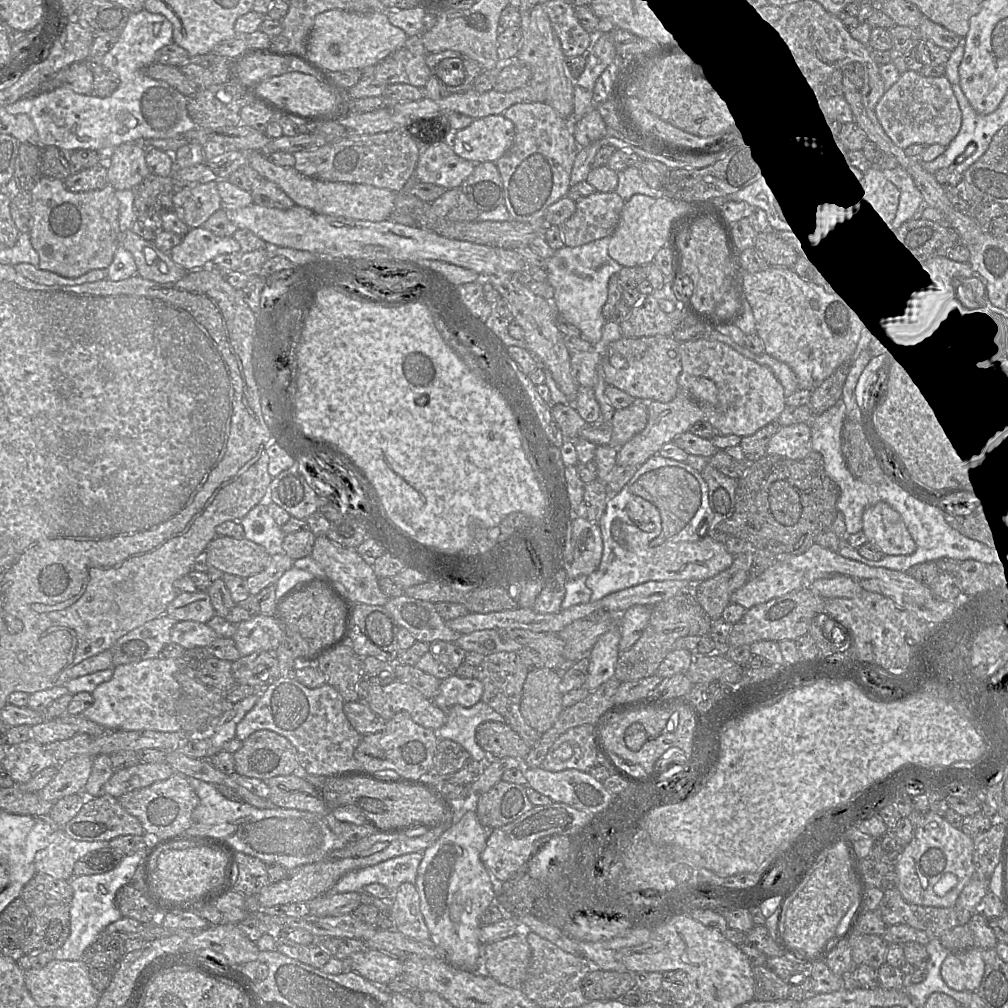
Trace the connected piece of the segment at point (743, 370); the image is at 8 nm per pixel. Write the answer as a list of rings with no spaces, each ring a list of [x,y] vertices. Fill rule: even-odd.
[[[699,338],[679,344],[682,371],[678,377],[680,389],[686,390],[692,401],[704,412],[704,420],[715,427],[720,435],[753,435],[767,424],[777,421],[786,408],[784,389],[772,371],[739,354],[728,345],[708,338]]]

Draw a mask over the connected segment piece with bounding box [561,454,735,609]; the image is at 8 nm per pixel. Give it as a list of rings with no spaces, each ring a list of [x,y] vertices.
[[[653,455],[638,467],[632,479],[618,494],[611,495],[608,491],[606,508],[598,522],[603,540],[600,565],[589,576],[582,575],[567,580],[561,608],[595,602],[613,592],[648,581],[685,581],[697,584],[713,578],[728,569],[735,557],[727,551],[724,543],[706,535],[712,519],[708,485],[700,472],[685,462]]]

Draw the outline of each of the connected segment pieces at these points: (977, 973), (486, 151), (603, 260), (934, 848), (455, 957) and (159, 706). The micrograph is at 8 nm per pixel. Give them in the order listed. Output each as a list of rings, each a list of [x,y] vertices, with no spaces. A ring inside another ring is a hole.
[[[965,949],[950,952],[941,965],[941,977],[955,991],[975,992],[984,974],[982,950]]]
[[[500,115],[474,119],[466,128],[451,135],[451,147],[456,155],[475,164],[495,163],[513,144],[515,126]]]
[[[610,236],[577,247],[555,250],[555,254],[544,259],[547,282],[554,289],[552,304],[558,317],[566,323],[577,327],[581,338],[597,346],[602,337],[606,319],[602,314],[607,301],[608,282],[612,275],[618,274],[622,266],[608,254]]]
[[[914,811],[908,817],[902,818],[909,818],[913,825],[914,829],[914,836],[911,842],[903,848],[903,851],[896,859],[895,863],[895,871],[897,874],[897,889],[902,895],[902,897],[910,904],[920,905],[920,906],[929,906],[929,907],[940,907],[940,908],[947,908],[953,907],[956,905],[957,899],[962,892],[963,888],[967,885],[967,883],[974,877],[974,862],[973,862],[973,855],[974,855],[974,839],[964,833],[961,829],[955,828],[952,826],[944,816],[939,816],[932,811],[928,812],[918,812]]]
[[[473,810],[467,811],[457,823],[453,824],[450,828],[444,831],[443,834],[439,837],[439,839],[432,846],[428,847],[423,852],[423,857],[418,866],[415,881],[415,885],[420,896],[421,913],[428,927],[431,941],[438,949],[440,949],[440,951],[443,953],[443,958],[449,964],[465,971],[481,971],[482,945],[480,944],[479,941],[479,930],[481,927],[480,916],[490,905],[490,903],[496,898],[496,893],[493,890],[493,885],[489,876],[489,871],[487,870],[487,868],[485,867],[485,865],[481,860],[481,854],[484,851],[488,840],[488,831],[489,830],[480,823],[476,811]]]
[[[159,656],[139,662],[115,666],[111,680],[101,683],[92,692],[94,702],[83,715],[103,726],[116,731],[159,731],[178,732],[181,726],[177,719],[181,686],[177,681],[180,671],[178,661]]]

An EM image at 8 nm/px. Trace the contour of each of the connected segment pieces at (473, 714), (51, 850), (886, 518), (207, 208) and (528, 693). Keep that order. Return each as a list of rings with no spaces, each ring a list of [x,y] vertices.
[[[483,701],[469,708],[457,704],[444,711],[447,721],[437,730],[439,739],[459,743],[470,753],[472,760],[486,758],[488,753],[476,741],[476,729],[486,721],[505,722],[503,716]]]
[[[55,828],[49,837],[48,846],[36,854],[36,873],[71,880],[74,877],[74,865],[80,858],[107,845],[109,841],[74,840],[62,828]]]
[[[886,502],[865,509],[862,522],[868,542],[884,555],[910,555],[916,551],[916,544],[901,515]]]
[[[217,182],[188,185],[173,192],[174,212],[190,228],[203,226],[212,214],[223,208]]]
[[[546,667],[530,671],[526,677],[520,710],[527,723],[541,734],[554,725],[564,709],[560,682],[561,672]]]

